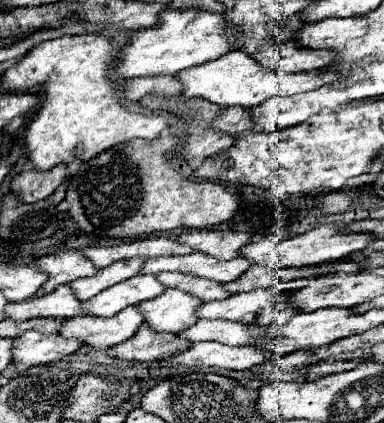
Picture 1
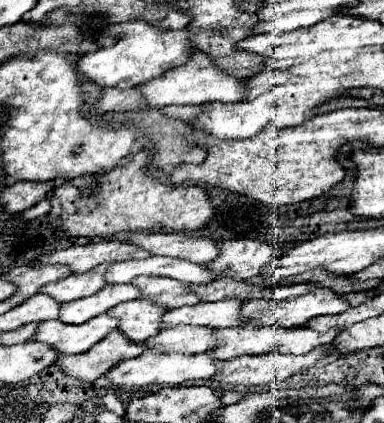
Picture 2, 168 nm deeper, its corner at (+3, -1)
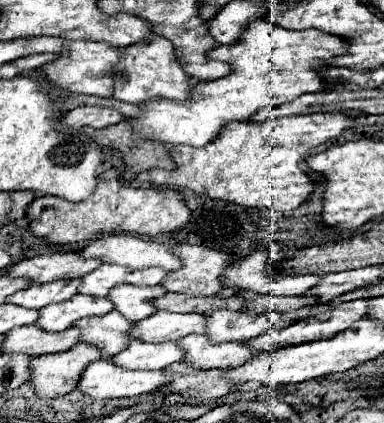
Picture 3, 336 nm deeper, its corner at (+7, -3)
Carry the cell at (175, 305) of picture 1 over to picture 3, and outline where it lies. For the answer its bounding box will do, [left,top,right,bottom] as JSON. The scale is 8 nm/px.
[76,311,134,355]

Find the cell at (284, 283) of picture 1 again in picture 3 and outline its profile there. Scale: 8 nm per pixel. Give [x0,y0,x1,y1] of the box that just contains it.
[154,293,244,313]

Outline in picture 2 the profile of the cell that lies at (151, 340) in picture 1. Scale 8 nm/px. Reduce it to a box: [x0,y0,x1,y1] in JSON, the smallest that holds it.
[56,331,146,383]

